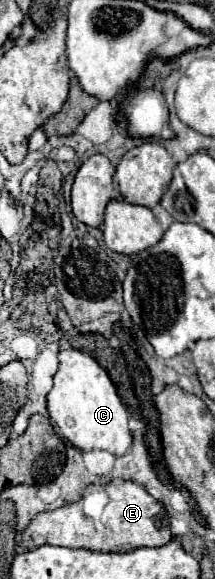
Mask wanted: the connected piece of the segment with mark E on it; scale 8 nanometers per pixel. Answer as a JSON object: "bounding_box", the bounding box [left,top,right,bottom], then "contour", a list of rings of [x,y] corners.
{"bounding_box":[21,481,171,551],"contour":[[[135,481],[89,485],[77,503],[39,513],[23,531],[21,547],[31,551],[41,545],[85,547],[91,551],[131,551],[137,547],[161,547],[171,541],[169,515],[147,489]]]}

